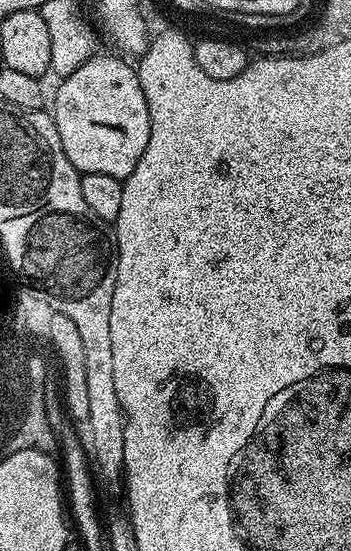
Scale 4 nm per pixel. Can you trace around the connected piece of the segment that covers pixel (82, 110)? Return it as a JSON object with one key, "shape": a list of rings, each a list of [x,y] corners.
{"shape":[[[96,54],[78,66],[68,76],[58,81],[59,89],[55,92],[55,112],[53,119],[57,126],[57,134],[61,134],[61,146],[80,172],[89,174],[109,174],[109,178],[126,180],[129,174],[141,162],[141,154],[145,154],[145,146],[149,142],[151,119],[149,106],[145,102],[145,94],[141,90],[139,73],[134,67],[126,64],[126,59],[115,56]]]}

